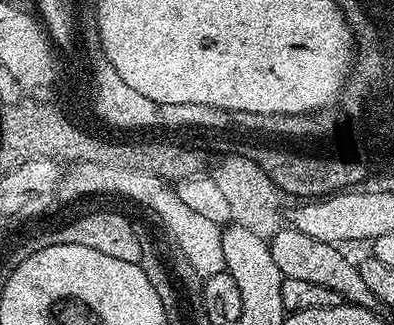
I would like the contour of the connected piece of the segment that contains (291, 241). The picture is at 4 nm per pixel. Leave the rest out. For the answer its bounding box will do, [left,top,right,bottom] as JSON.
[268,225,378,309]

